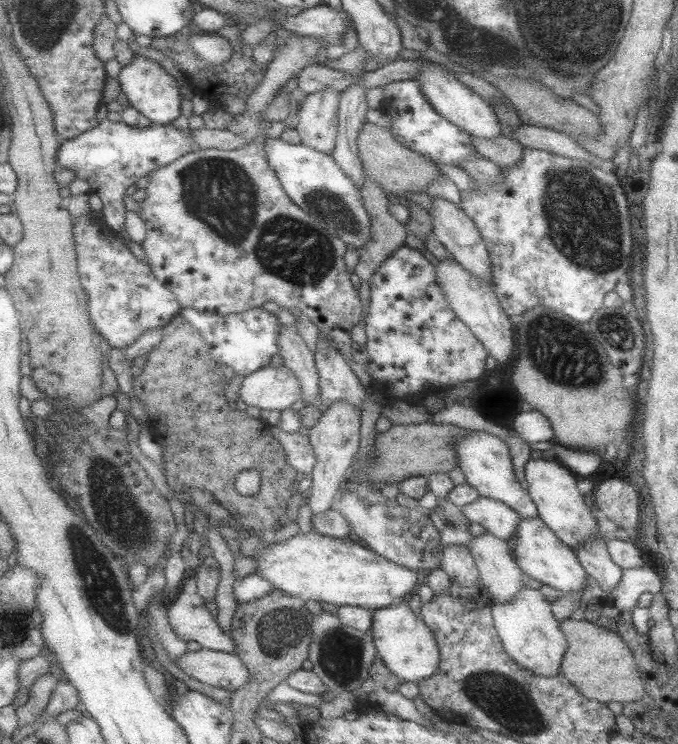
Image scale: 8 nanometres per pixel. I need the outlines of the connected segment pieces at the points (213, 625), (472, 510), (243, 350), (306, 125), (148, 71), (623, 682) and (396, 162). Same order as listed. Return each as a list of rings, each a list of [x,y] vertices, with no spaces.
[[[191,570],[179,594],[175,595],[176,599],[168,606],[168,617],[174,633],[187,642],[192,640],[200,642],[204,648],[230,653],[236,652],[236,642],[232,637],[232,633],[226,634],[223,632],[219,622],[203,603],[204,598],[199,594],[197,580],[195,571]]]
[[[482,496],[460,506],[460,513],[469,522],[480,524],[487,533],[506,541],[512,537],[517,523],[521,520],[510,506]]]
[[[260,307],[240,314],[220,316],[219,314],[200,312],[195,308],[182,308],[180,314],[185,316],[185,320],[193,328],[197,328],[201,332],[201,336],[210,346],[209,352],[212,353],[213,360],[217,364],[221,362],[221,366],[231,368],[237,376],[245,378],[261,371],[269,367],[269,362],[273,356],[281,354],[279,343],[281,326],[283,325],[279,324],[277,312],[271,314]]]
[[[323,90],[304,100],[297,124],[303,144],[333,154],[339,136],[341,99],[337,90]]]
[[[136,56],[129,64],[123,65],[118,74],[122,92],[128,97],[129,105],[150,118],[153,124],[169,125],[177,116],[181,116],[181,90],[179,81],[167,73],[161,63],[145,56]]]
[[[582,618],[564,619],[560,621],[559,628],[567,643],[560,660],[560,672],[577,692],[601,703],[635,702],[642,699],[645,694],[644,682],[639,676],[632,652],[616,632]]]
[[[363,123],[356,138],[356,145],[364,176],[375,181],[387,193],[392,192],[397,195],[405,192],[423,192],[437,176],[443,176],[436,165],[425,156],[407,148],[387,128]]]

